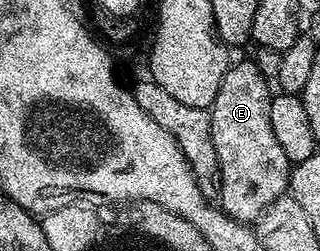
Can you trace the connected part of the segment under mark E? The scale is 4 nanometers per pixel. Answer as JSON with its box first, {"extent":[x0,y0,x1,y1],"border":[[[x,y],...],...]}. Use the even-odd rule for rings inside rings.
{"extent":[210,62,290,222],"border":[[[235,62],[229,64],[210,110],[214,151],[218,151],[220,164],[218,204],[235,221],[255,222],[266,206],[290,189],[290,162],[270,128],[273,96],[263,71],[254,62]]]}

